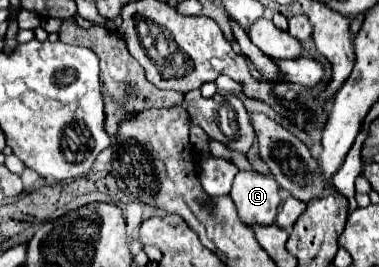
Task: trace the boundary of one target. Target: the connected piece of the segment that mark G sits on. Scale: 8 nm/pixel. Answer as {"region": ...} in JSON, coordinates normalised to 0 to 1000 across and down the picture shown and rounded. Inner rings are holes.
{"region":[[[631,644],[604,727],[625,772],[631,816],[652,846],[710,846],[741,764],[726,667],[683,644]]]}

